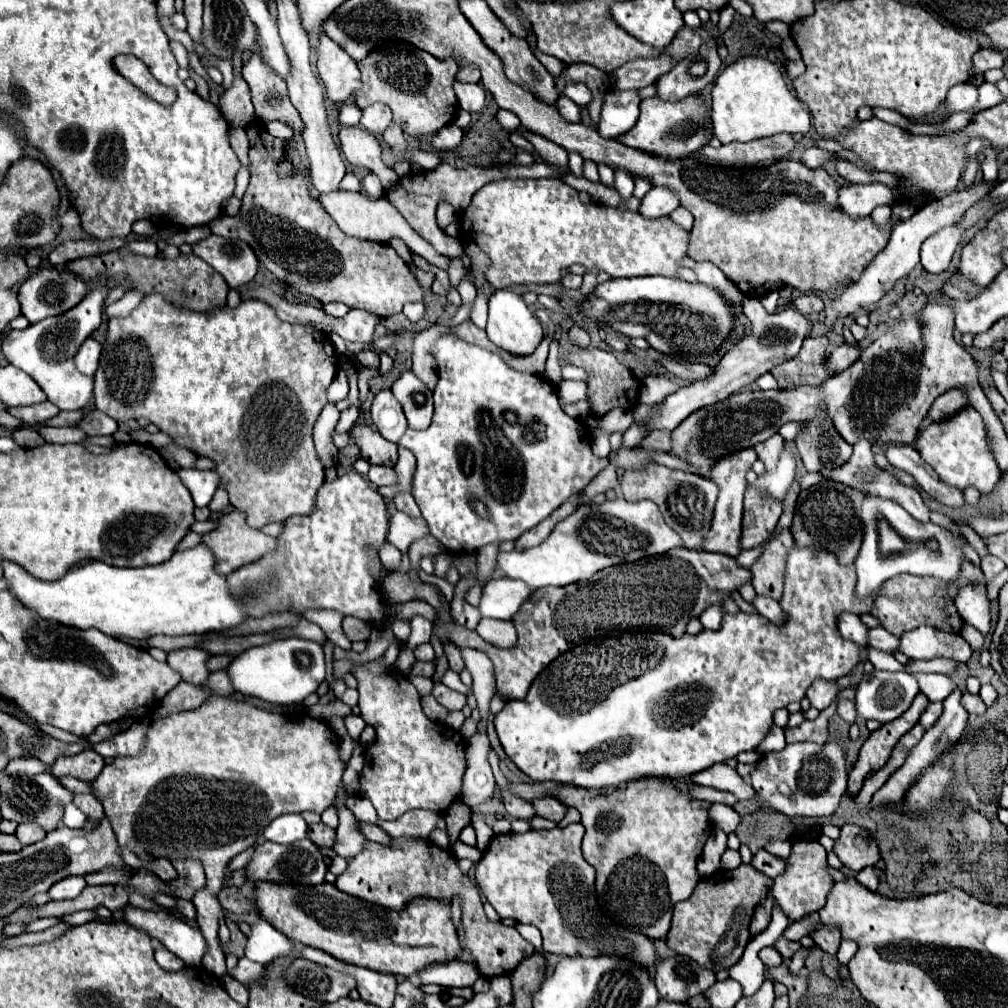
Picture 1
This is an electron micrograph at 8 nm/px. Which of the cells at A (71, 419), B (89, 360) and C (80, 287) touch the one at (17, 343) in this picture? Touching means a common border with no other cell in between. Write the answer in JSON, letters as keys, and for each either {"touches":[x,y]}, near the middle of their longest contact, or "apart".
{"A":{"touches":[72,410]},"B":{"touches":[75,364]},"C":{"touches":[64,311]}}

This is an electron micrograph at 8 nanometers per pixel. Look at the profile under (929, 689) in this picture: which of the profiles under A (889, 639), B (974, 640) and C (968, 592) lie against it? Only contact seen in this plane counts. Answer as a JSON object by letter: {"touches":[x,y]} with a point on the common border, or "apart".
{"A":"apart","B":"apart","C":"apart"}

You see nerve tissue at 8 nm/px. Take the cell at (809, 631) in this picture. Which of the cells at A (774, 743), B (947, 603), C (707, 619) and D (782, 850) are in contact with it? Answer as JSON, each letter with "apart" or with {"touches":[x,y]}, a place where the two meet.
{"A":{"touches":[765,736]},"B":{"touches":[877,598]},"C":{"touches":[717,628]},"D":"apart"}

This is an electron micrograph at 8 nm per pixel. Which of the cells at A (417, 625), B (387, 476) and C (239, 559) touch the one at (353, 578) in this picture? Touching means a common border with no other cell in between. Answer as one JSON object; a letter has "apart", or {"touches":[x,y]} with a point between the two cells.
{"A":"apart","B":{"touches":[370,483]},"C":{"touches":[259,558]}}

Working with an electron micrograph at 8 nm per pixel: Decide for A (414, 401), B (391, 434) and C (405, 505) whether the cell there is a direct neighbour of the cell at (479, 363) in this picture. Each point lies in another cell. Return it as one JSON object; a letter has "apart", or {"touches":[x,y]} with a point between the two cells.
{"A":{"touches":[432,416]},"B":{"touches":[402,435]},"C":{"touches":[416,503]}}

